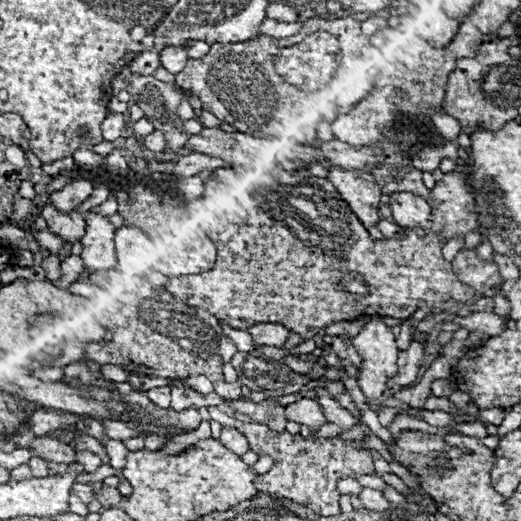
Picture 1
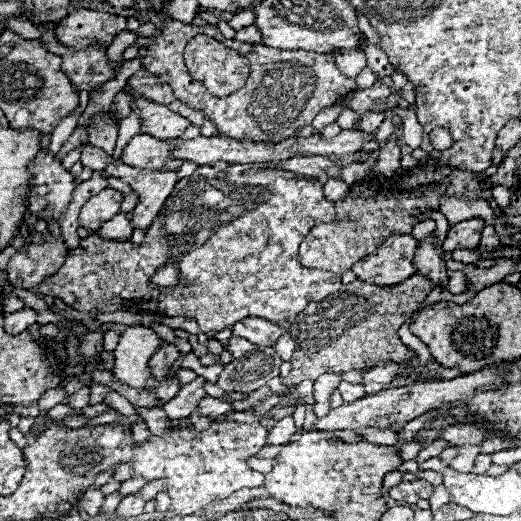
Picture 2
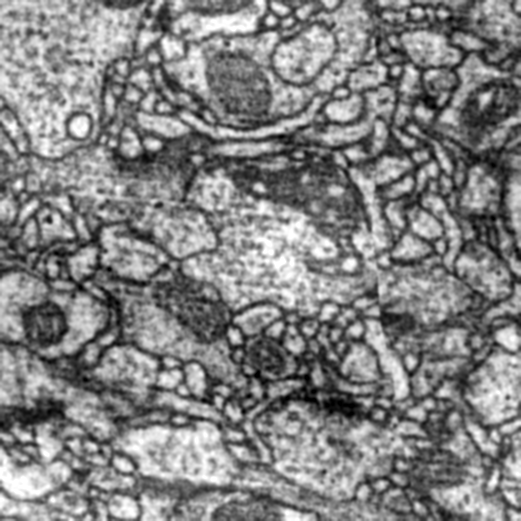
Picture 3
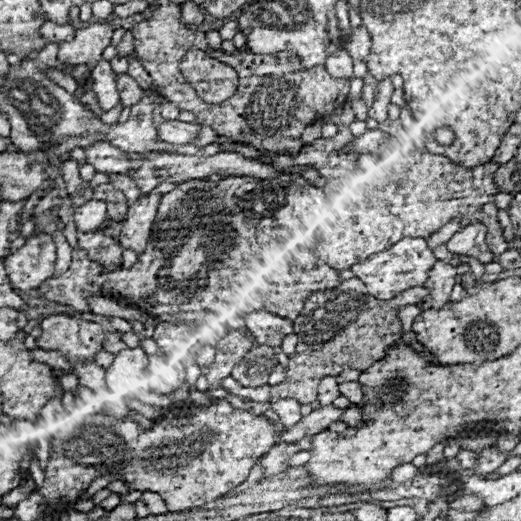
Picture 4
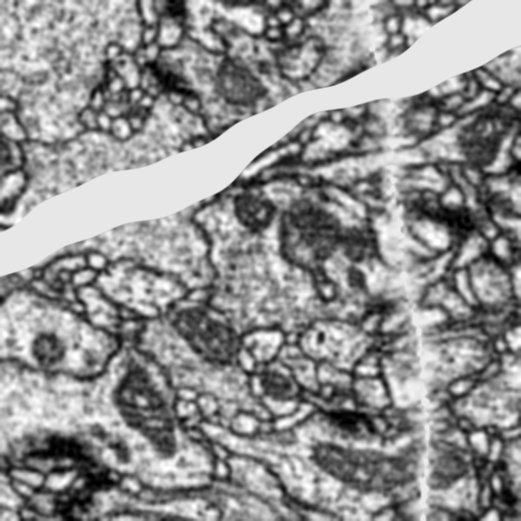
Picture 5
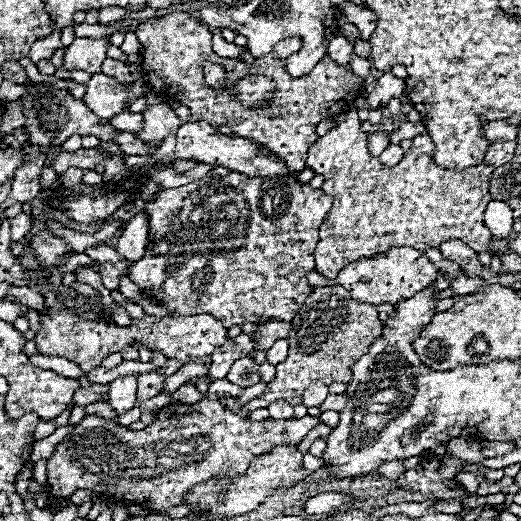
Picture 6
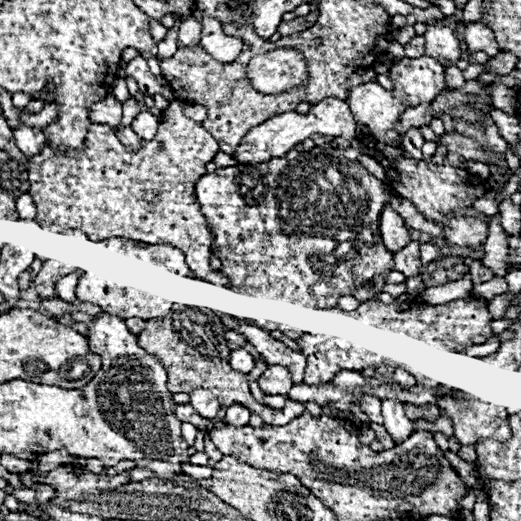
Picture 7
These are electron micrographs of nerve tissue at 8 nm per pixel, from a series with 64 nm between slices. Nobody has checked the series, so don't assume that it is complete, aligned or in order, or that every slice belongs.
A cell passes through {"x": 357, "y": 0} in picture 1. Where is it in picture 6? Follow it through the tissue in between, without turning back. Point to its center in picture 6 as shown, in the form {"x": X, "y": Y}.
{"x": 303, "y": 6}

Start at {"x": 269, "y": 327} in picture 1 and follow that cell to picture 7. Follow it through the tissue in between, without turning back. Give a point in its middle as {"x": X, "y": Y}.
{"x": 234, "y": 340}

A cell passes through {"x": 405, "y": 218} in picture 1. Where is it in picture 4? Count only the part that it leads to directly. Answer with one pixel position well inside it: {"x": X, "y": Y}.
{"x": 90, "y": 217}

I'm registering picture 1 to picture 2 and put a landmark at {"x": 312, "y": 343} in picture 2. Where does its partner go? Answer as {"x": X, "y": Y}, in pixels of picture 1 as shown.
{"x": 202, "y": 348}

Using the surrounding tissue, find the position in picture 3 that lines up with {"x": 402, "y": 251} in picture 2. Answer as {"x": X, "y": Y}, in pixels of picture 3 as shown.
{"x": 117, "y": 237}

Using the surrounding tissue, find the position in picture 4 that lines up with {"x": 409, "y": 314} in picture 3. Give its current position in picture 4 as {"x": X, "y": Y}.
{"x": 106, "y": 305}

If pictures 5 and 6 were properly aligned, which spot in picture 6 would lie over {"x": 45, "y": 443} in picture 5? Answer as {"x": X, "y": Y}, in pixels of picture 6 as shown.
{"x": 483, "y": 428}

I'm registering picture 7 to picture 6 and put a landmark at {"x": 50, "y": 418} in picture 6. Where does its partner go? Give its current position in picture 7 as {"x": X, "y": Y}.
{"x": 463, "y": 439}

